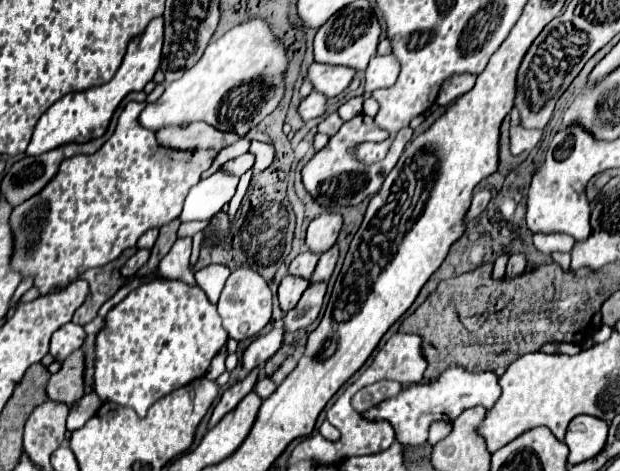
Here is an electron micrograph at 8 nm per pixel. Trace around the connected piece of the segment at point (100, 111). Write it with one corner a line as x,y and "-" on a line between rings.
163,17
153,18
149,22
149,26
145,28
145,32
141,36
137,36
135,40
131,40
127,54
119,66
119,70
115,72
115,76
103,84
103,86
95,86
87,92
73,92
67,94
63,100
59,100
55,106
51,106
37,122
31,142
25,150
25,156
39,156
45,154
53,148
59,148
63,144
69,142
89,142
95,138
101,138
111,122
111,116
115,112
115,108
121,104
121,100
129,94
129,92
139,92
145,88
147,82
153,80
155,72
159,70
161,64
162,47
164,42
164,20

